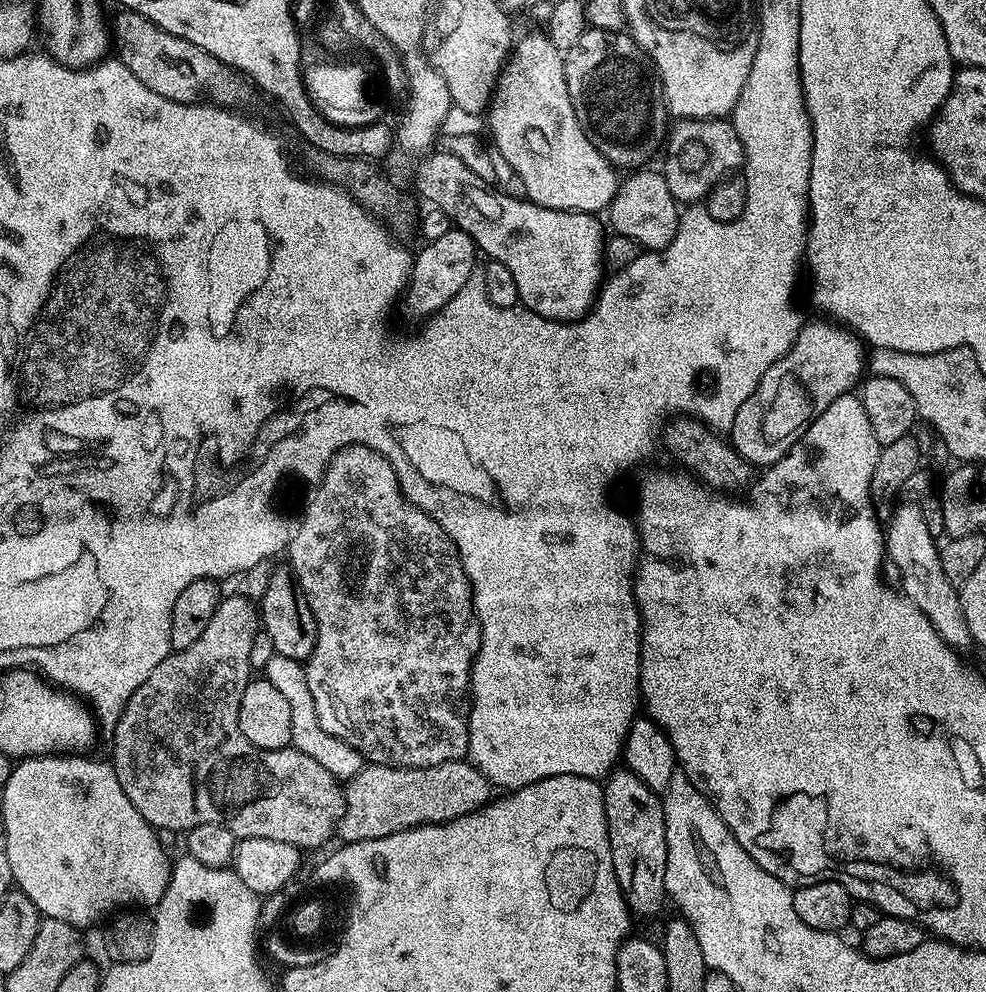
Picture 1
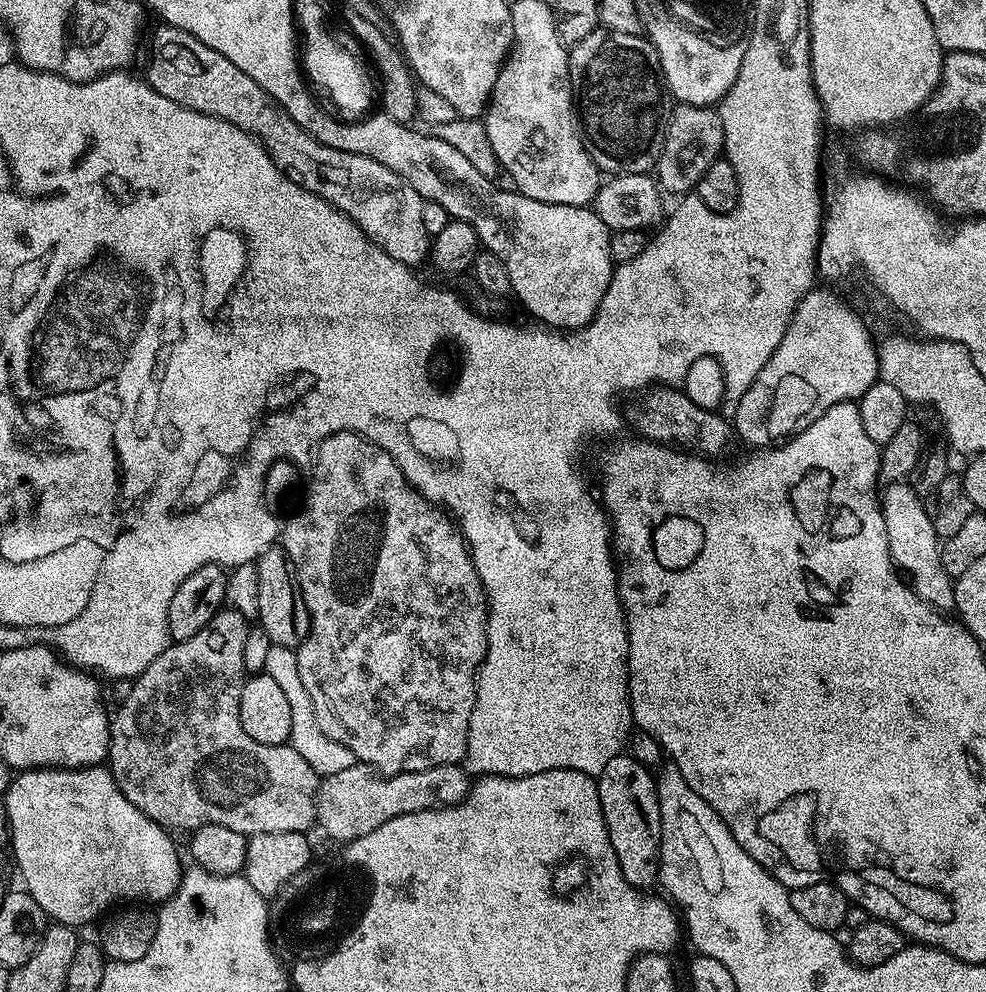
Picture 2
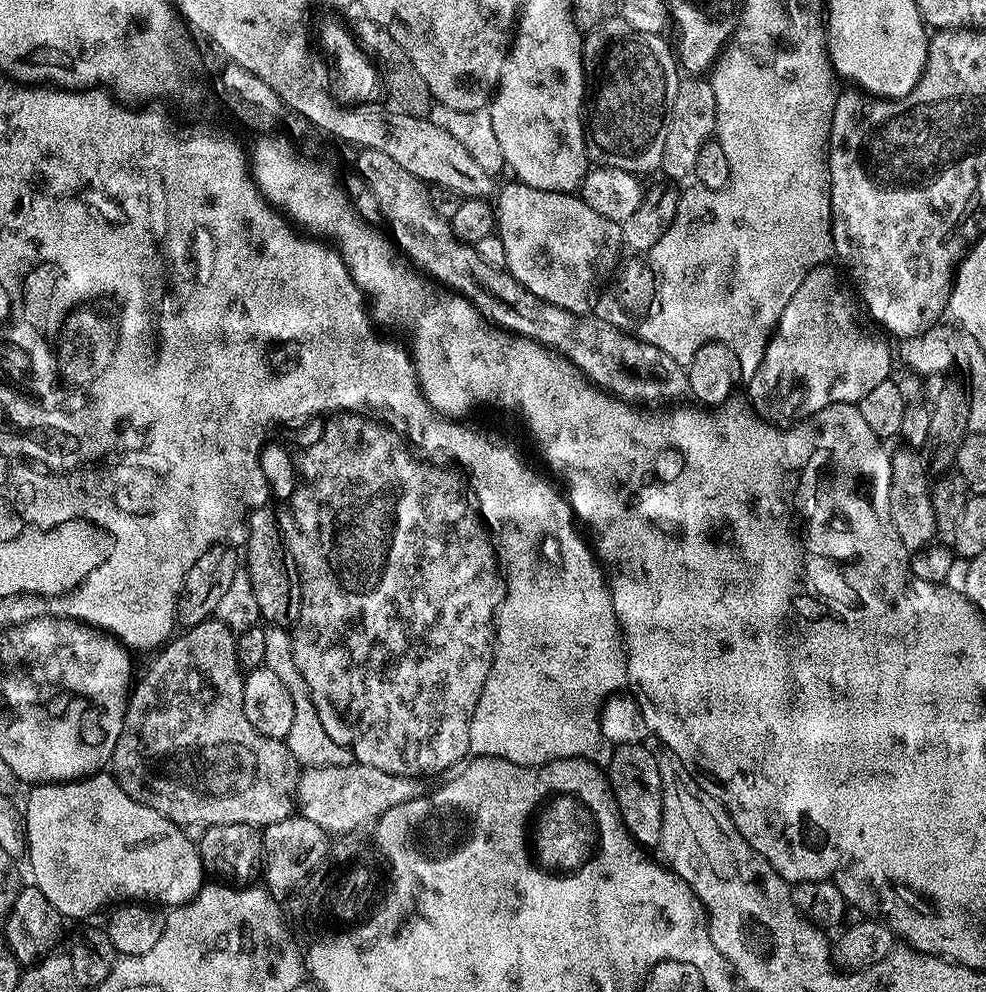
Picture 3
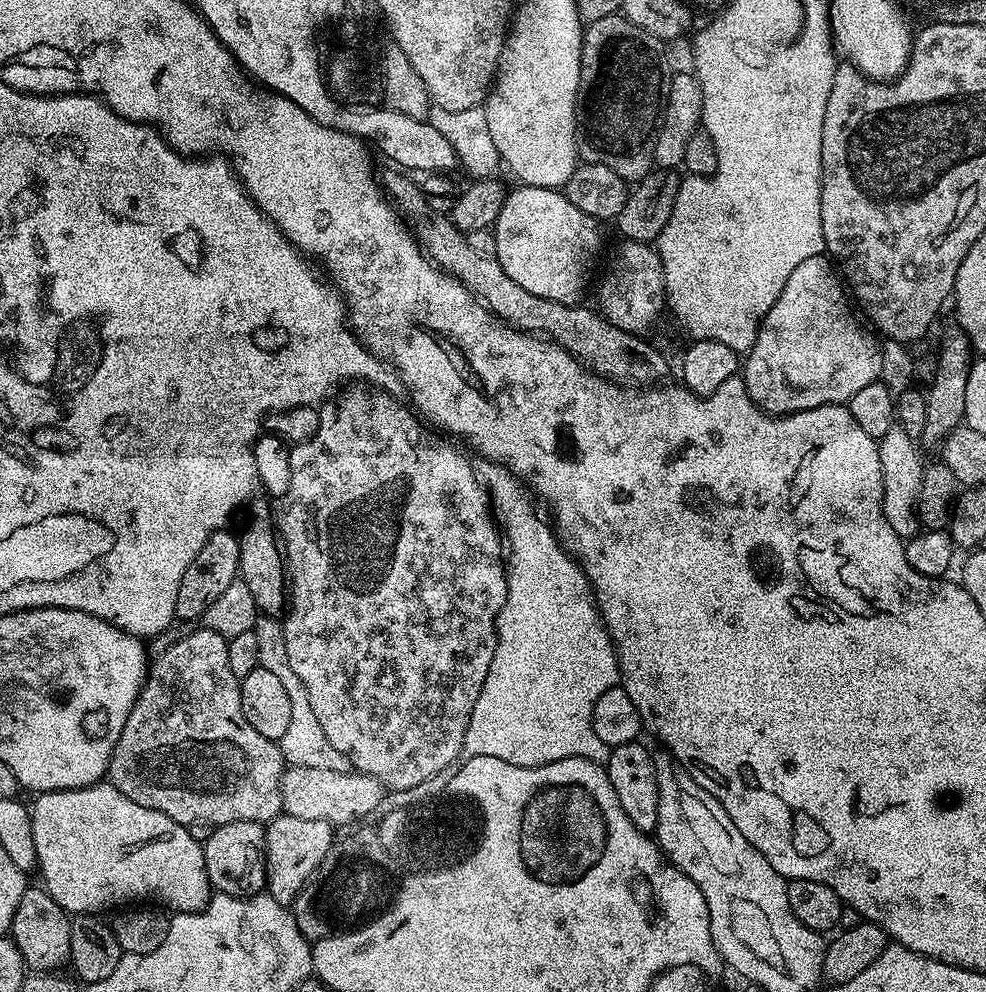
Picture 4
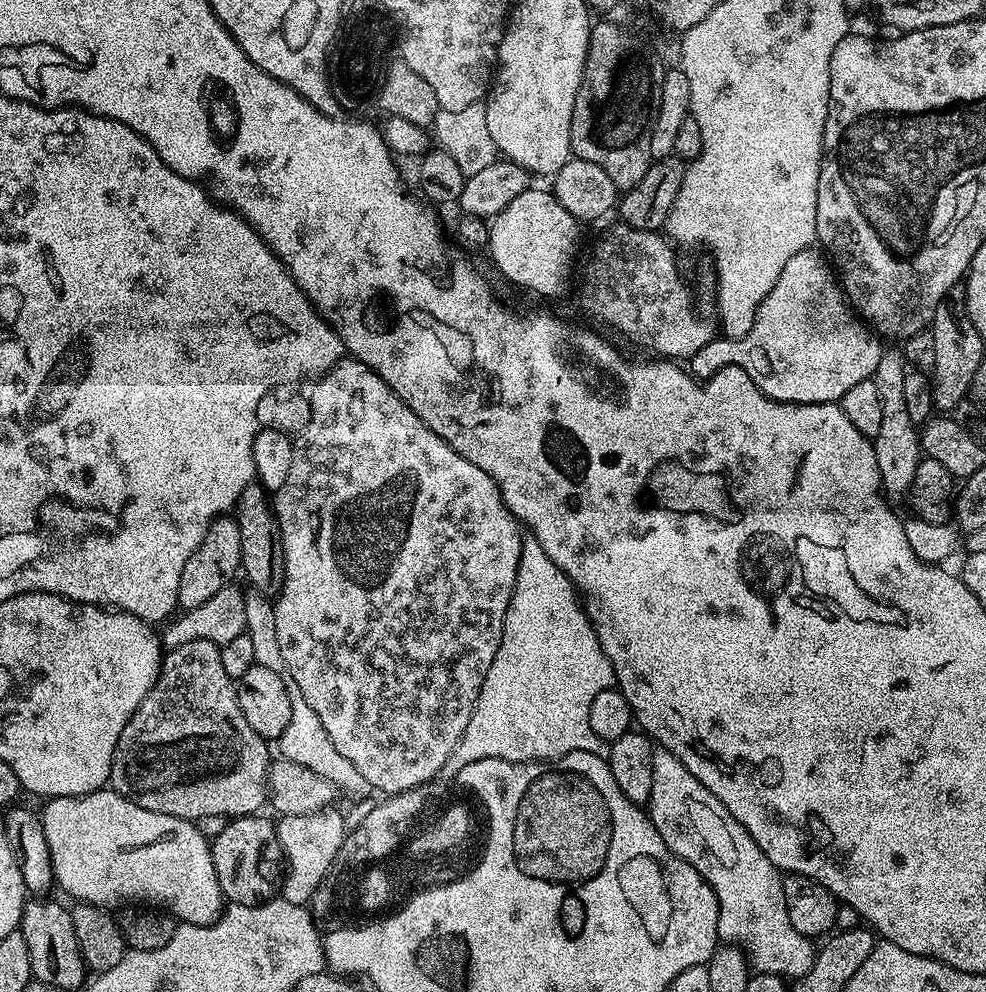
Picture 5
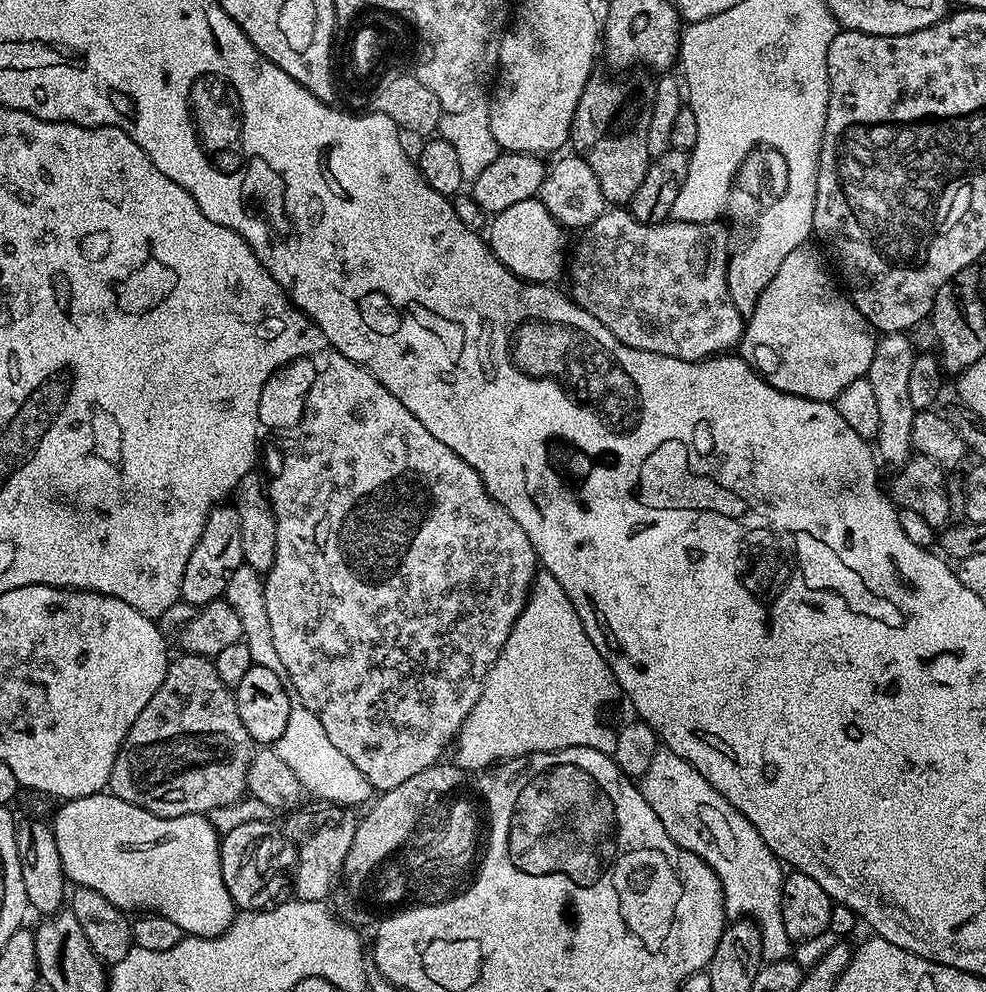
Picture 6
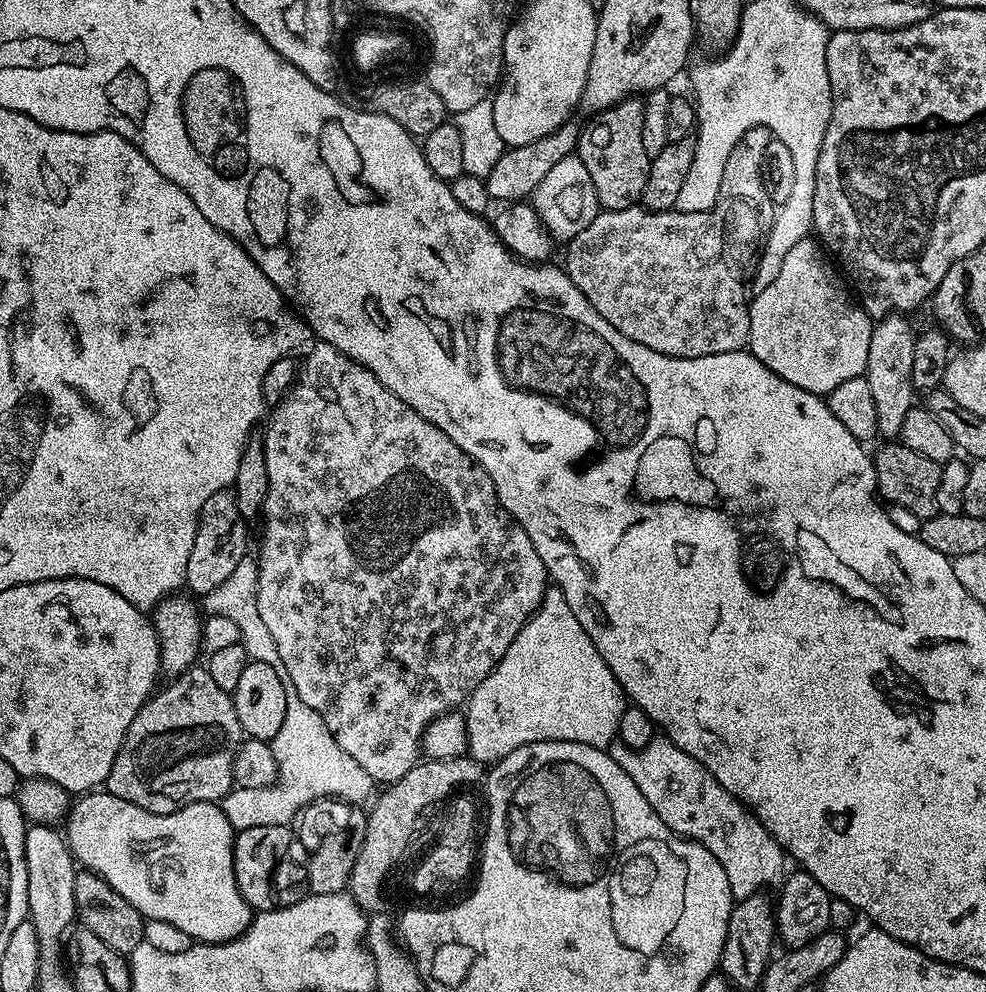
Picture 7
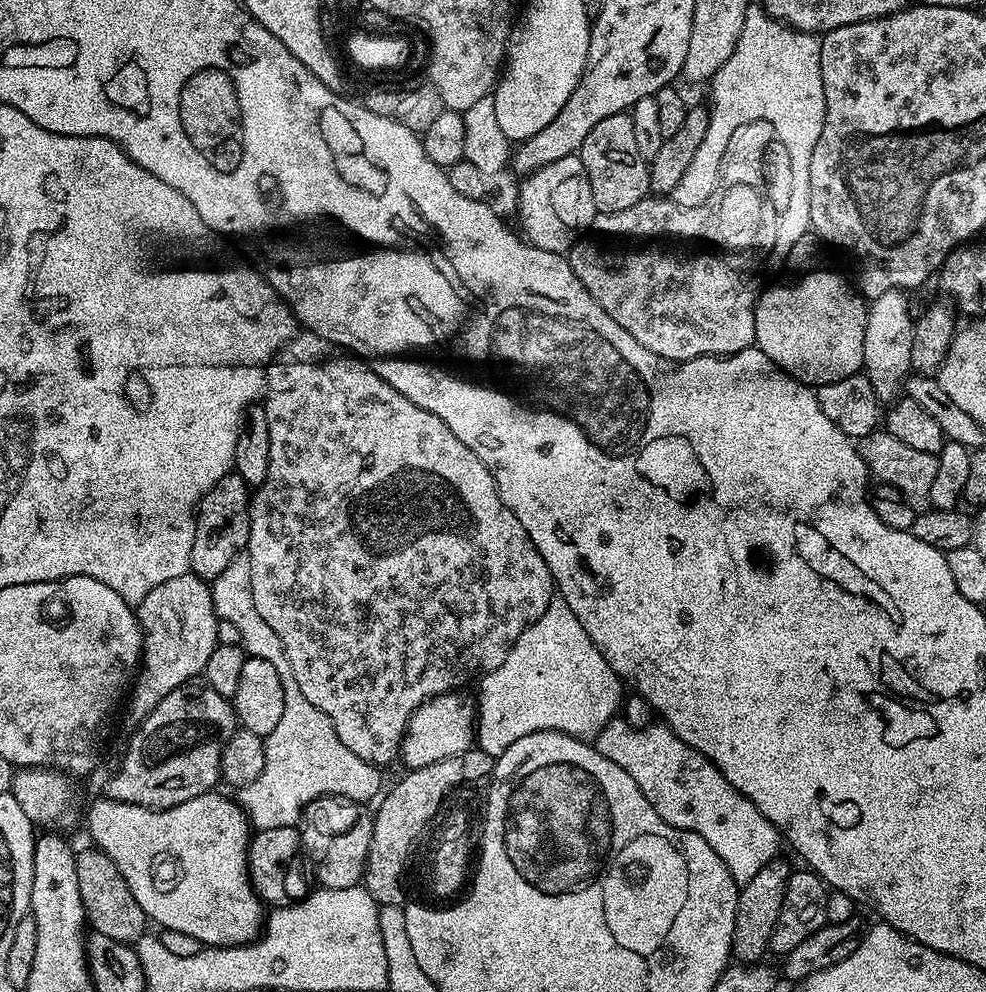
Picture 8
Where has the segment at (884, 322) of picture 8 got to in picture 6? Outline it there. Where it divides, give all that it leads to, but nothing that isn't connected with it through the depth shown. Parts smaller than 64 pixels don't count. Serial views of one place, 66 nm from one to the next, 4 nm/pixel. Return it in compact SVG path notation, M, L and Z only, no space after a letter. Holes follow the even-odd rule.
M885 332L876 341L874 362L870 362L870 370L866 379L874 390L876 405L878 405L878 434L874 441L875 451L879 459L891 466L905 464L913 455L910 426L914 424L918 409L910 402L908 381L910 366L914 366L918 355L917 349L912 349L909 337L903 332Z

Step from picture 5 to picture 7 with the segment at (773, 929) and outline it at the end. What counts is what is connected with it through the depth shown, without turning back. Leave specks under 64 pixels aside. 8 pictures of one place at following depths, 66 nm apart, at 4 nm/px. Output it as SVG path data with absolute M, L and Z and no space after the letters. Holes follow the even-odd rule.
M654 738L647 746L638 749L627 748L619 742L613 744L610 755L614 762L618 762L618 766L622 766L622 770L626 770L630 778L634 778L634 786L638 786L638 790L642 790L642 798L646 798L646 802L654 806L654 814L658 814L658 818L666 822L670 831L706 846L706 850L710 850L710 854L714 854L714 858L722 862L722 870L726 870L726 878L730 878L730 890L736 900L757 895L779 874L780 867L786 861L786 853L780 843L764 829L754 813L749 812L718 783L714 774L704 769L702 762L686 754L686 750L678 750L678 746L674 746L674 742L667 738Z

